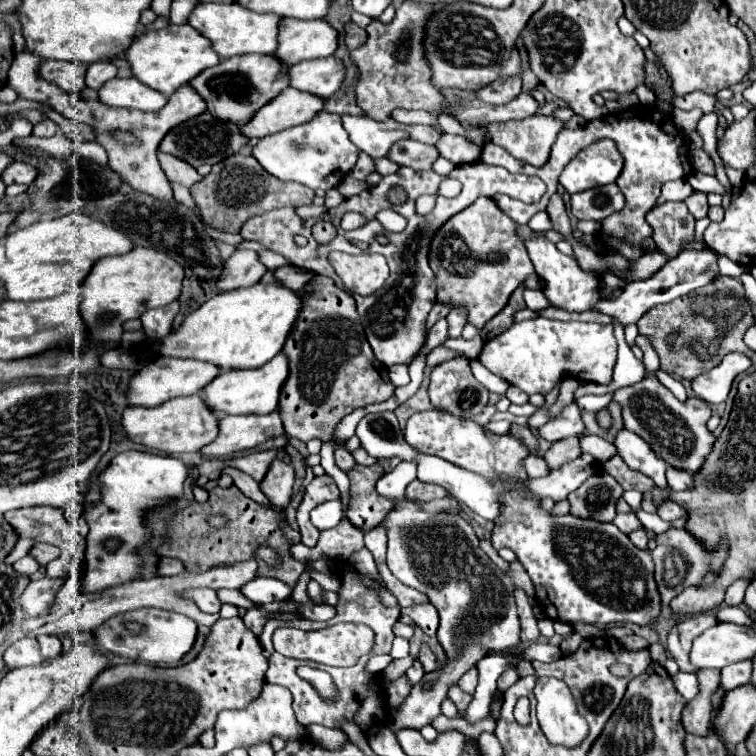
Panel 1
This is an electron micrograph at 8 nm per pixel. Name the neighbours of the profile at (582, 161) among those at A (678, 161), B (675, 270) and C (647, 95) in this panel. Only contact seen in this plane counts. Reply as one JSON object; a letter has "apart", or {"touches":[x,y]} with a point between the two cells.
{"A":{"touches":[592,143]},"B":"apart","C":"apart"}

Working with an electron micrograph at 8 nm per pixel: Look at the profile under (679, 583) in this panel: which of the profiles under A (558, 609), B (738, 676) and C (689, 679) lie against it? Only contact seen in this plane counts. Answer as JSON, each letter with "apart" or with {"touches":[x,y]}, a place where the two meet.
{"A":{"touches":[654,578]},"B":"apart","C":"apart"}

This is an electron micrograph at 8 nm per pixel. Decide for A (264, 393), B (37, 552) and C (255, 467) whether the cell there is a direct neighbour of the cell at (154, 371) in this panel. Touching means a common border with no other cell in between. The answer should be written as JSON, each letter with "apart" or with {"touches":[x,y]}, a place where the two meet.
{"A":{"touches":[208,381]},"B":"apart","C":"apart"}

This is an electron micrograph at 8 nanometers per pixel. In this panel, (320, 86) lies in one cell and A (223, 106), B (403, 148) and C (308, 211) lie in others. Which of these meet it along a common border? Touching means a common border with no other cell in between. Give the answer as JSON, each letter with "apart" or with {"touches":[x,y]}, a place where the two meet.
{"A":{"touches":[288,76]},"B":"apart","C":"apart"}

